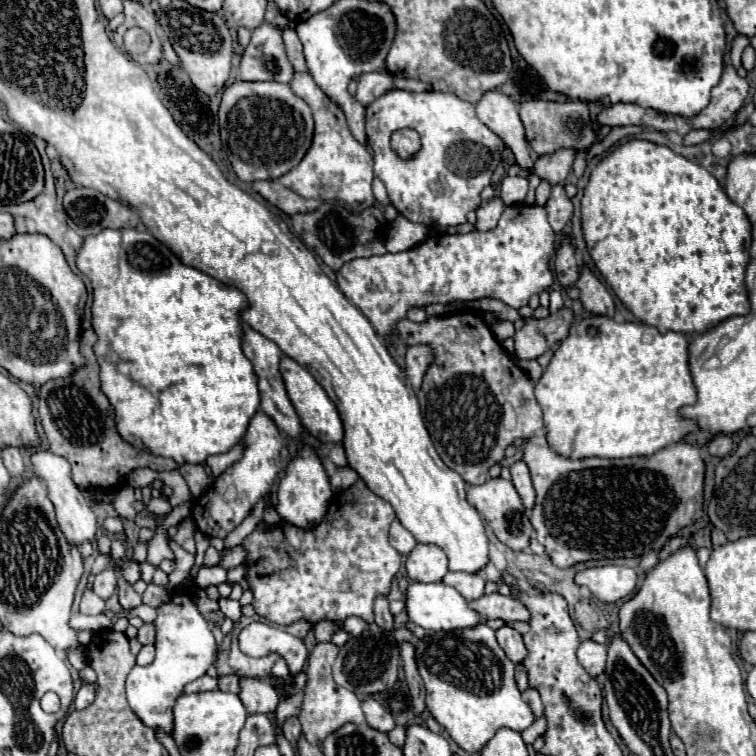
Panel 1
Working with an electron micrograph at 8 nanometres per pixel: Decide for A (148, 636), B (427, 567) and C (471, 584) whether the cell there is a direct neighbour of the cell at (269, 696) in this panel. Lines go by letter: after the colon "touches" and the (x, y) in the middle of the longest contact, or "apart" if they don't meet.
A: apart
B: apart
C: apart

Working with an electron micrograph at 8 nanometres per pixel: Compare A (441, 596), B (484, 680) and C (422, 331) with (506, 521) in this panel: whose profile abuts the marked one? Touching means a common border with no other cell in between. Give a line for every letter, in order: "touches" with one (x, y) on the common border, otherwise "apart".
A: apart
B: apart
C: touches (478, 484)

